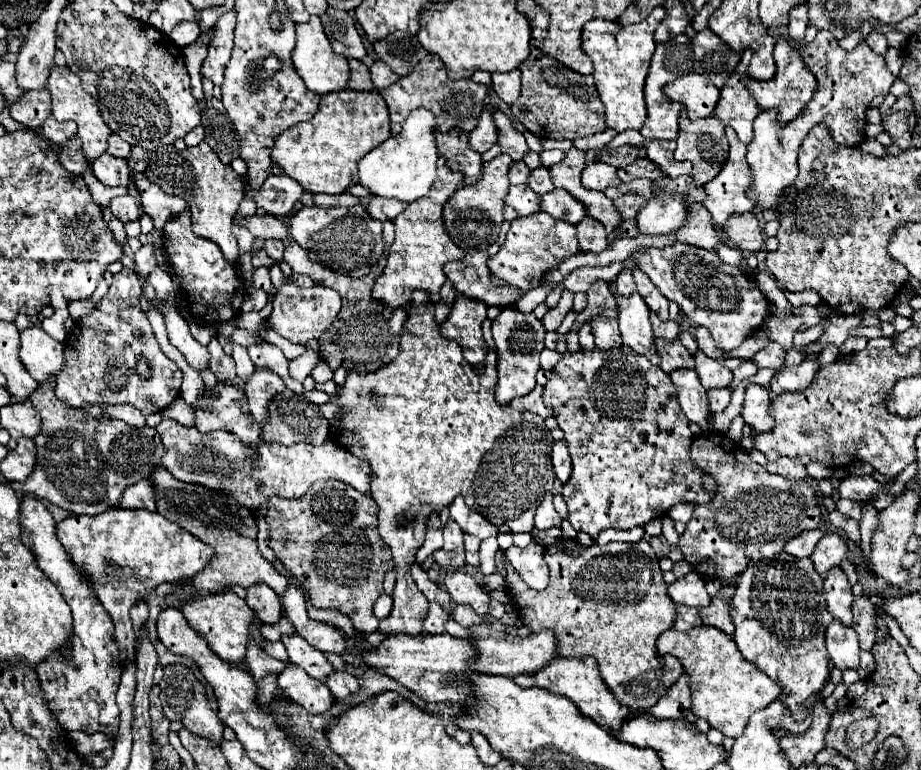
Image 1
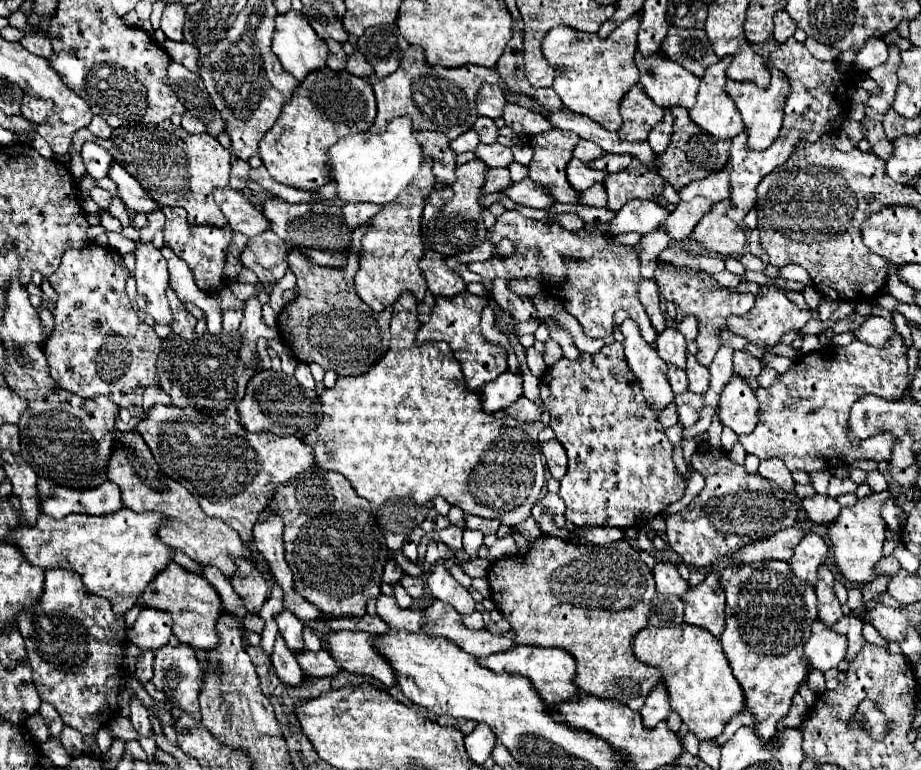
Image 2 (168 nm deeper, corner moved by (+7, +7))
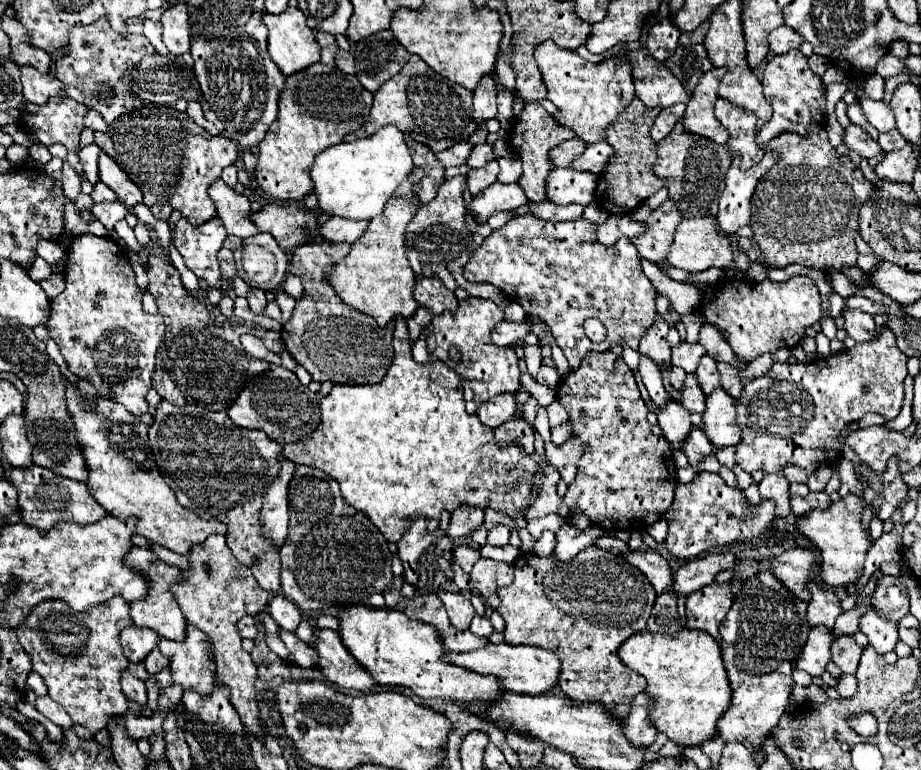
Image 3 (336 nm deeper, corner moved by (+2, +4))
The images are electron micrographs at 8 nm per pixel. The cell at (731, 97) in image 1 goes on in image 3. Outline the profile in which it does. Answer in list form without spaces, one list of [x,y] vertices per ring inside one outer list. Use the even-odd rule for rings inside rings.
[[[725,69],[707,71],[693,89],[691,101],[687,103],[683,115],[683,129],[687,129],[687,133],[707,137],[719,145],[725,145],[729,141],[729,131],[713,115],[713,105],[717,101],[717,87],[723,75]]]

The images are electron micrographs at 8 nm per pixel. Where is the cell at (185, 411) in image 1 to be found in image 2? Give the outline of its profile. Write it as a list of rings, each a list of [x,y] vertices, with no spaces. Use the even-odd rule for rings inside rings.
[[[150,386],[144,392],[144,410],[148,412],[154,404],[172,404],[172,398],[158,386]]]

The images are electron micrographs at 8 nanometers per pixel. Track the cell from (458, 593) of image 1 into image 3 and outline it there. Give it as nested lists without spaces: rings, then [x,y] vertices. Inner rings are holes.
[[[439,589],[437,597],[445,605],[451,625],[459,631],[467,631],[471,625],[471,619],[475,617],[475,609],[473,609],[471,601],[465,599],[461,593],[451,593],[447,589]]]

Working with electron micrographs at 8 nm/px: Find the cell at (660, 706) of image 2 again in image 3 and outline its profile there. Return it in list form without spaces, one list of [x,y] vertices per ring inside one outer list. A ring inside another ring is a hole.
[[[645,693],[635,695],[635,699],[631,701],[631,711],[625,719],[621,719],[621,727],[623,727],[623,735],[629,739],[629,743],[633,743],[639,749],[649,747],[655,741],[657,729],[653,727],[647,711],[649,711],[649,697]]]

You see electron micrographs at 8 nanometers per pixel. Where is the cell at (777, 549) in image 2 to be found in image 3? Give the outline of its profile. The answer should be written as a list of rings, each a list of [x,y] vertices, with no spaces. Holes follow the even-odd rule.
[[[717,553],[717,555],[707,555],[695,561],[689,561],[681,565],[677,571],[673,571],[673,593],[675,595],[689,595],[703,585],[709,585],[715,575],[721,569],[729,569],[737,563],[737,557],[731,553]]]

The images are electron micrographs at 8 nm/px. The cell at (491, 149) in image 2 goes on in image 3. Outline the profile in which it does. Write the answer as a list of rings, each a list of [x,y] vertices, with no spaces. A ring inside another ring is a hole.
[[[483,143],[483,145],[475,145],[475,147],[471,149],[471,155],[469,155],[469,159],[467,159],[467,165],[469,165],[469,167],[481,167],[481,165],[489,163],[491,159],[495,159],[495,157],[493,157],[493,151],[491,151],[491,145]]]

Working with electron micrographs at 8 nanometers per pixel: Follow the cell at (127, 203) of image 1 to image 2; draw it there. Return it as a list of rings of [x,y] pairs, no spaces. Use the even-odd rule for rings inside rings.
[[[94,188],[94,190],[90,192],[90,198],[92,198],[102,210],[106,210],[106,208],[110,206],[110,202],[112,202],[112,194],[110,194],[108,190],[102,190],[102,188]]]

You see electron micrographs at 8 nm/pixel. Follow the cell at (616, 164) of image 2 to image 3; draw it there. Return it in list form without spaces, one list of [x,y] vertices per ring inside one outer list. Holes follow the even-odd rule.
[[[599,141],[599,143],[587,145],[585,153],[581,153],[581,157],[577,157],[577,161],[573,161],[571,167],[577,171],[589,171],[589,173],[601,175],[611,155],[613,155],[613,147],[609,147],[609,143],[605,141]]]

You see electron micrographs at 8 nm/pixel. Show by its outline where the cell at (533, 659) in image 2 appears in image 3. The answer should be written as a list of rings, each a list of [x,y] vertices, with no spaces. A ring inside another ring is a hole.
[[[489,643],[485,649],[477,649],[469,653],[445,651],[445,661],[451,661],[451,665],[459,665],[481,675],[493,675],[497,677],[497,681],[505,691],[515,691],[525,695],[541,695],[557,687],[557,675],[561,671],[561,661],[551,651],[545,651],[541,647],[509,645],[509,643],[499,643],[499,645]]]

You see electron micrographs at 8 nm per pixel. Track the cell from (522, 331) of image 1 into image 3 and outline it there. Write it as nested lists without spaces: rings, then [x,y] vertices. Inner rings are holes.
[[[503,393],[503,395],[495,395],[493,399],[489,399],[487,403],[483,403],[477,411],[481,423],[485,423],[487,427],[495,429],[497,425],[513,419],[513,413],[517,409],[515,403],[515,395],[513,393]]]

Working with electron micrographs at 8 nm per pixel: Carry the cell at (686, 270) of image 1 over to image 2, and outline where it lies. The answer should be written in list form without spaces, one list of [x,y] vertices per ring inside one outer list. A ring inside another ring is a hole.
[[[660,262],[654,274],[658,286],[660,286],[660,296],[664,300],[674,302],[686,316],[696,316],[698,320],[698,362],[708,366],[714,360],[714,354],[722,346],[722,330],[726,328],[728,316],[742,316],[748,314],[748,310],[754,306],[754,296],[750,292],[732,292],[730,288],[718,284],[712,274],[704,270],[694,270],[686,266],[676,266],[672,262]]]

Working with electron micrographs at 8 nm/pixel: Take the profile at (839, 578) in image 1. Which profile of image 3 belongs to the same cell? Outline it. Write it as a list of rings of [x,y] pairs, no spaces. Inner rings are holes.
[[[809,583],[809,593],[811,593],[811,601],[809,601],[809,609],[807,609],[807,621],[811,627],[823,625],[829,631],[833,629],[835,619],[841,615],[841,603],[835,597],[833,589],[821,583]]]

